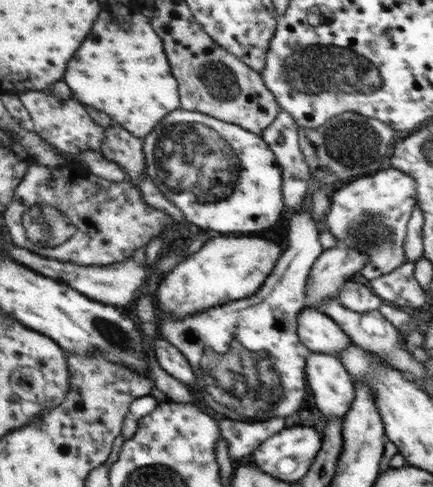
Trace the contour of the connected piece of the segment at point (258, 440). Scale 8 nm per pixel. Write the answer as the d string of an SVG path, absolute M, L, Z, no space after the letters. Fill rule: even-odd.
M225 418L219 422L221 437L226 439L230 458L234 462L248 460L256 447L284 428L284 418L254 422Z

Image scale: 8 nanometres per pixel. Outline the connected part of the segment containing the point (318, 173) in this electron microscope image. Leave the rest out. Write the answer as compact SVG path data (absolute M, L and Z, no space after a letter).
M345 112L335 116L318 128L298 129L299 145L305 156L305 161L312 172L312 176L322 184L346 182L360 176L374 175L376 170L383 170L391 166L390 152L396 140L396 132L389 124L381 120Z

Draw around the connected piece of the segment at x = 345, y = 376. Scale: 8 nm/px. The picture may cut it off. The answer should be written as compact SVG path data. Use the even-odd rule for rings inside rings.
M312 352L307 358L306 373L312 387L314 404L324 418L342 419L355 401L355 383L339 357Z

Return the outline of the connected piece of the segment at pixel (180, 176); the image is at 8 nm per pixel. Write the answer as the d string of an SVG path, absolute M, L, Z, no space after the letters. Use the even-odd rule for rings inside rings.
M176 110L176 112L172 112L172 116L168 116L168 120L164 120L164 124L160 124L160 128L156 126L150 135L143 138L143 148L146 154L146 174L164 194L164 197L180 208L194 227L204 230L216 230L216 232L258 232L258 230L266 230L270 226L274 226L280 220L282 210L284 210L284 199L282 199L282 188L280 188L280 184L282 184L280 165L267 142L251 130L245 129L241 125L230 124L228 121L212 118L212 116L204 116L202 112Z

